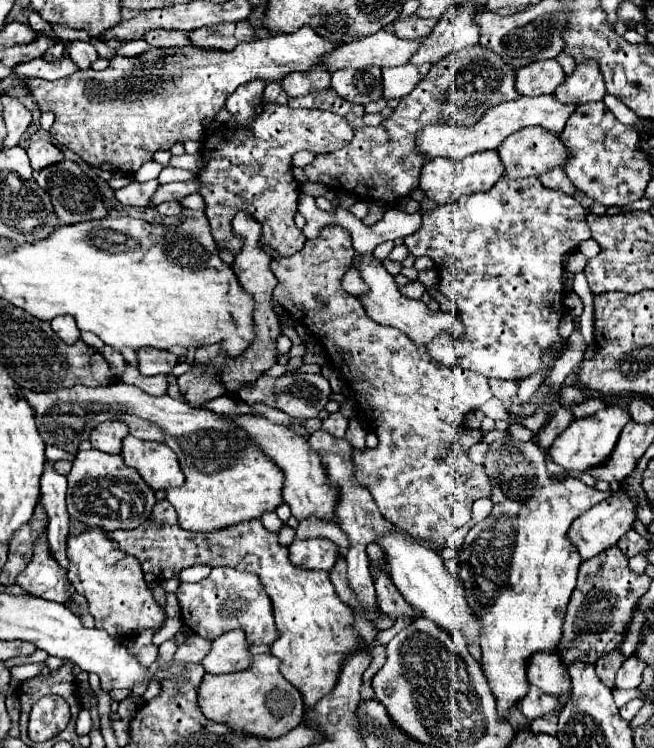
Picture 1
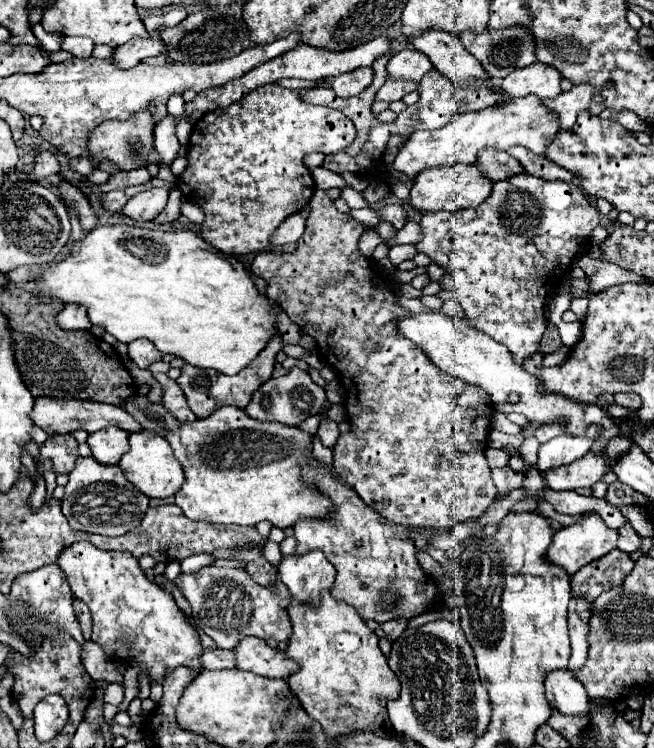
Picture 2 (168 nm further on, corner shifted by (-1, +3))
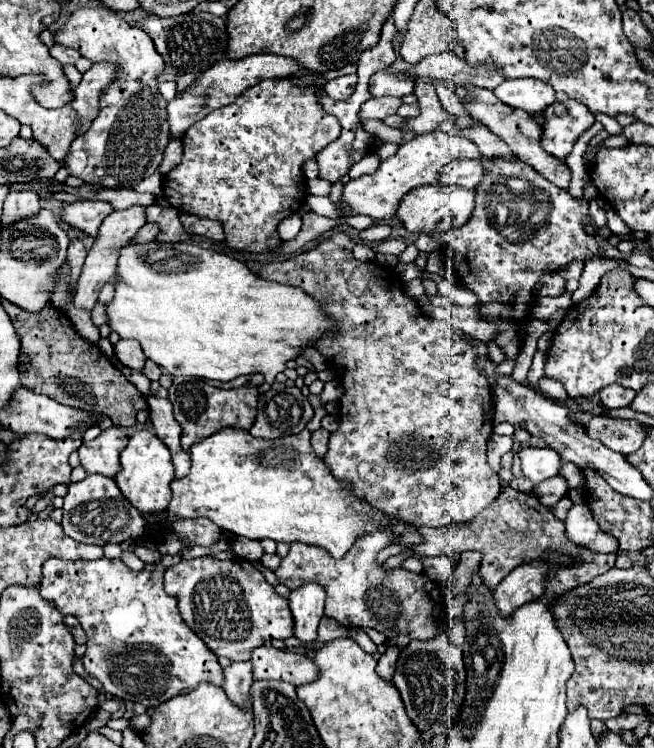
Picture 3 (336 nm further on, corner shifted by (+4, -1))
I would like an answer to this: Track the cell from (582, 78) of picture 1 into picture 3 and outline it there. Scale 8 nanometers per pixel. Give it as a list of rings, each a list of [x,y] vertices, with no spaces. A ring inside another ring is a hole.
[[[577,100],[555,102],[543,112],[541,144],[551,156],[565,160],[575,140],[595,122],[595,114]]]

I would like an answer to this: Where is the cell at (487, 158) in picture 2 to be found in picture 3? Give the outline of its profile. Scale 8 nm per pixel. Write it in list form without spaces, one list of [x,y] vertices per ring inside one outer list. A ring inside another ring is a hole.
[[[453,160],[443,168],[441,174],[441,184],[453,184],[453,186],[463,186],[463,188],[477,188],[479,180],[487,174],[487,164],[481,160]]]

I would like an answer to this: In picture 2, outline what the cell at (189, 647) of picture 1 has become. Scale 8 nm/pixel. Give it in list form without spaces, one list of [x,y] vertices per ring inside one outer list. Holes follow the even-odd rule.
[[[204,650],[202,654],[202,666],[206,670],[226,670],[236,668],[236,658],[232,650]]]

